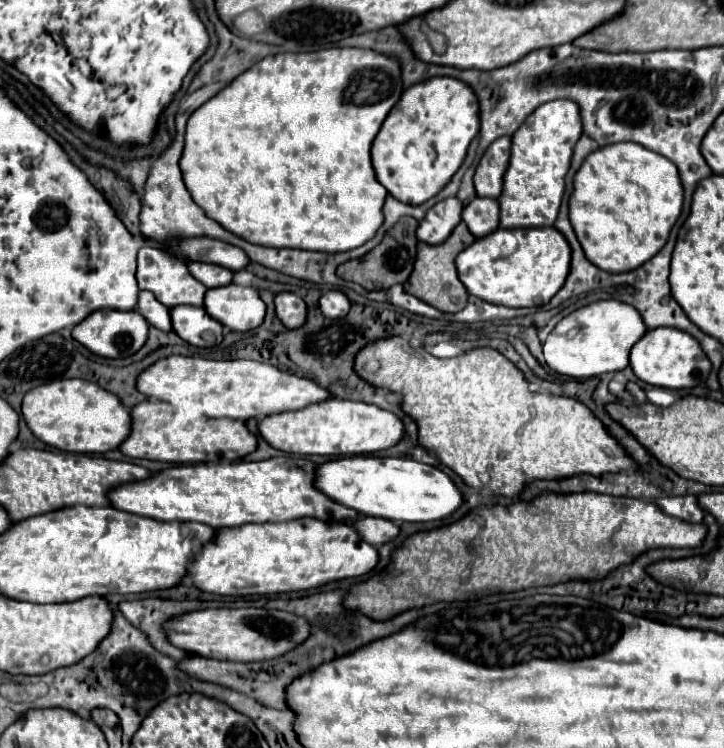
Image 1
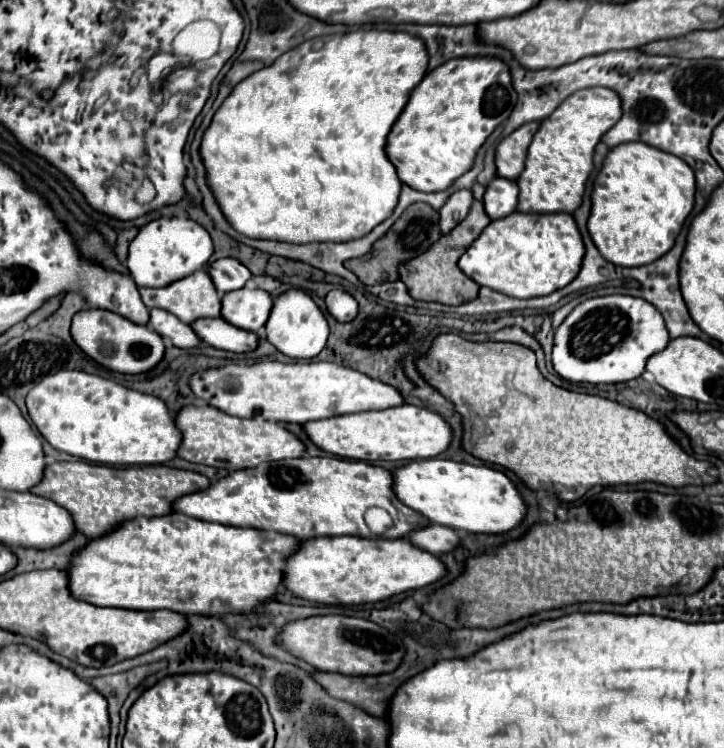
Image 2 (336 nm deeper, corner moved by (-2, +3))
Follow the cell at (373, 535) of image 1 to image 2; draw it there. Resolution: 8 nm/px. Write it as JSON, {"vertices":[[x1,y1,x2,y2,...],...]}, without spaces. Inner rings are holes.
{"vertices":[[429,524,425,528,411,530,407,540,411,544,415,544,417,548,423,548,425,552,431,552,431,554,437,556,437,554,443,554,443,552,451,552,459,544,459,534,453,528]]}

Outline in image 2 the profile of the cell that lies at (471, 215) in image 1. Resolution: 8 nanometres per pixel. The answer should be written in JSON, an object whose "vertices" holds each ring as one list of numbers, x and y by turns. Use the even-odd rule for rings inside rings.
{"vertices":[[499,176,493,178,485,190,485,196,483,196,485,214,491,220,509,216,517,208,517,194,519,194,519,188,515,182,499,178]]}

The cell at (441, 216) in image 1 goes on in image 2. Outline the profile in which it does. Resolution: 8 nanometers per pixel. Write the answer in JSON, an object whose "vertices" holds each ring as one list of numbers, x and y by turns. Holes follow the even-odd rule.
{"vertices":[[457,190,449,196,449,200,439,210,439,230,441,234,449,234,469,212,473,196,469,190]]}

